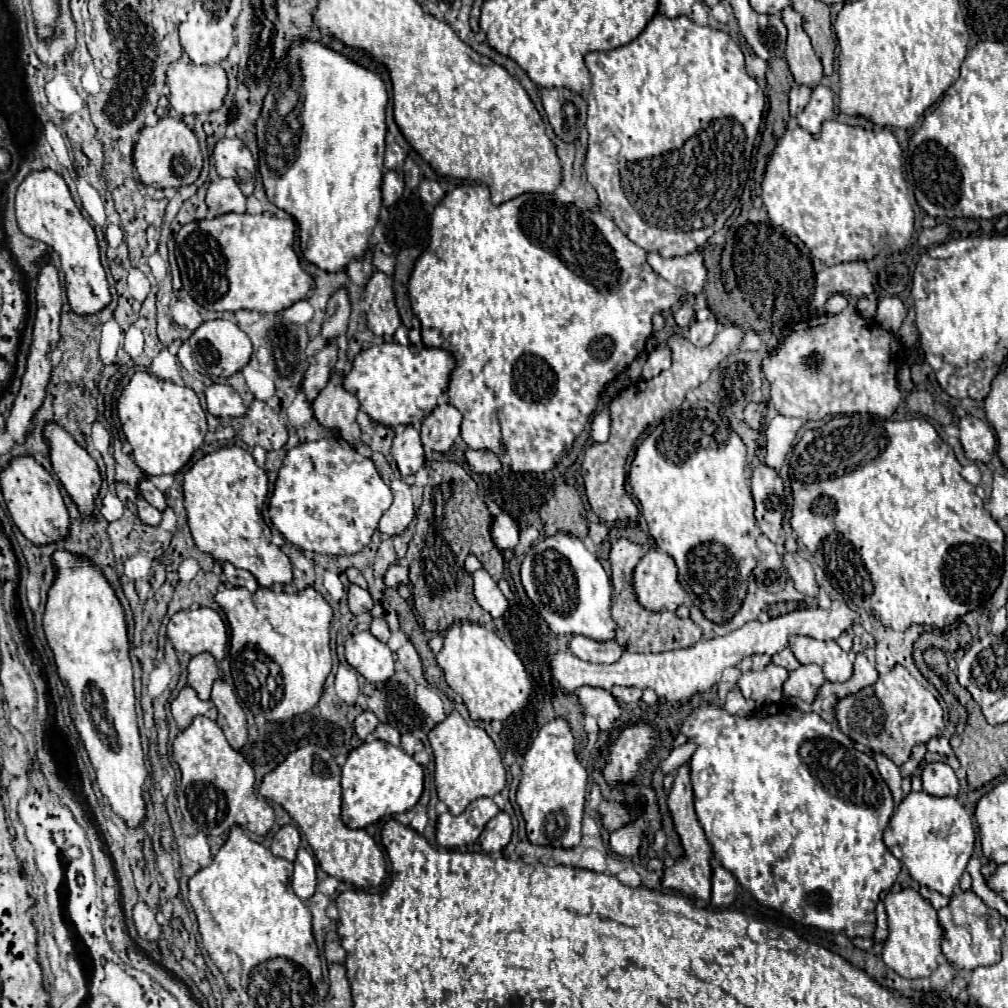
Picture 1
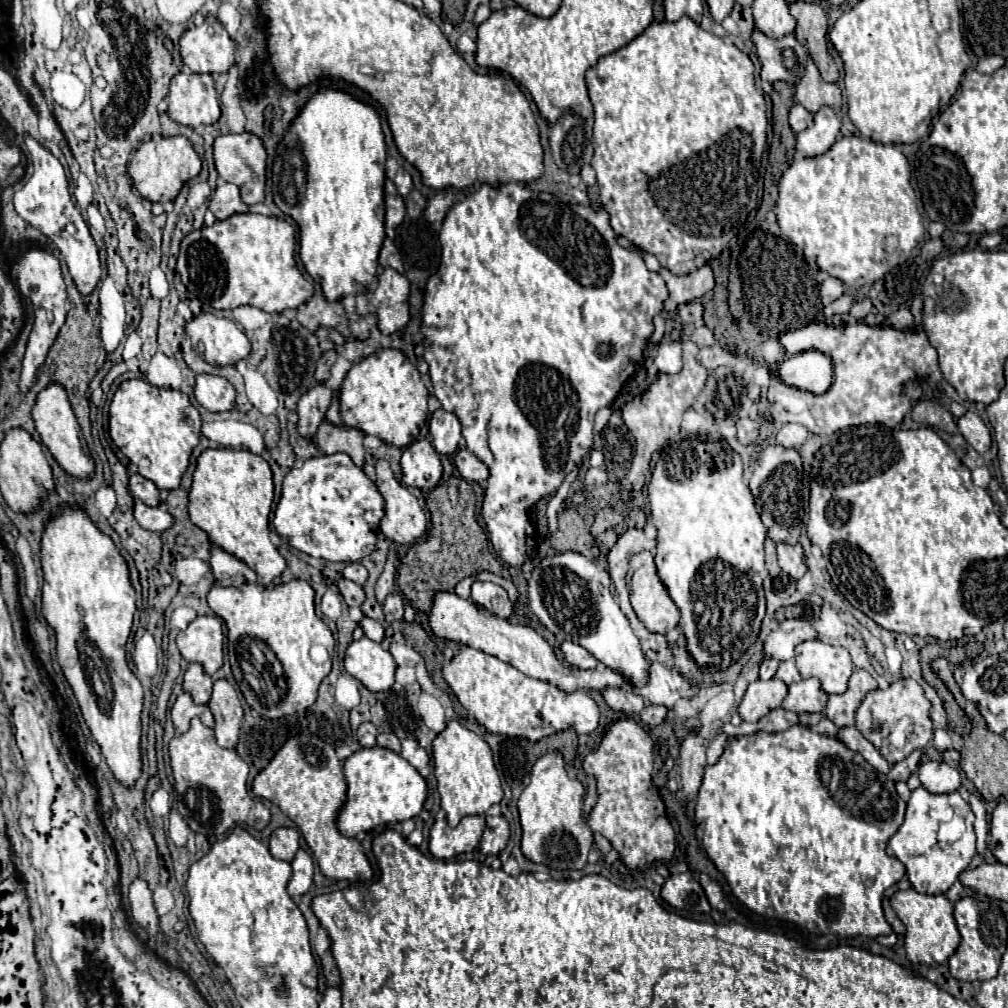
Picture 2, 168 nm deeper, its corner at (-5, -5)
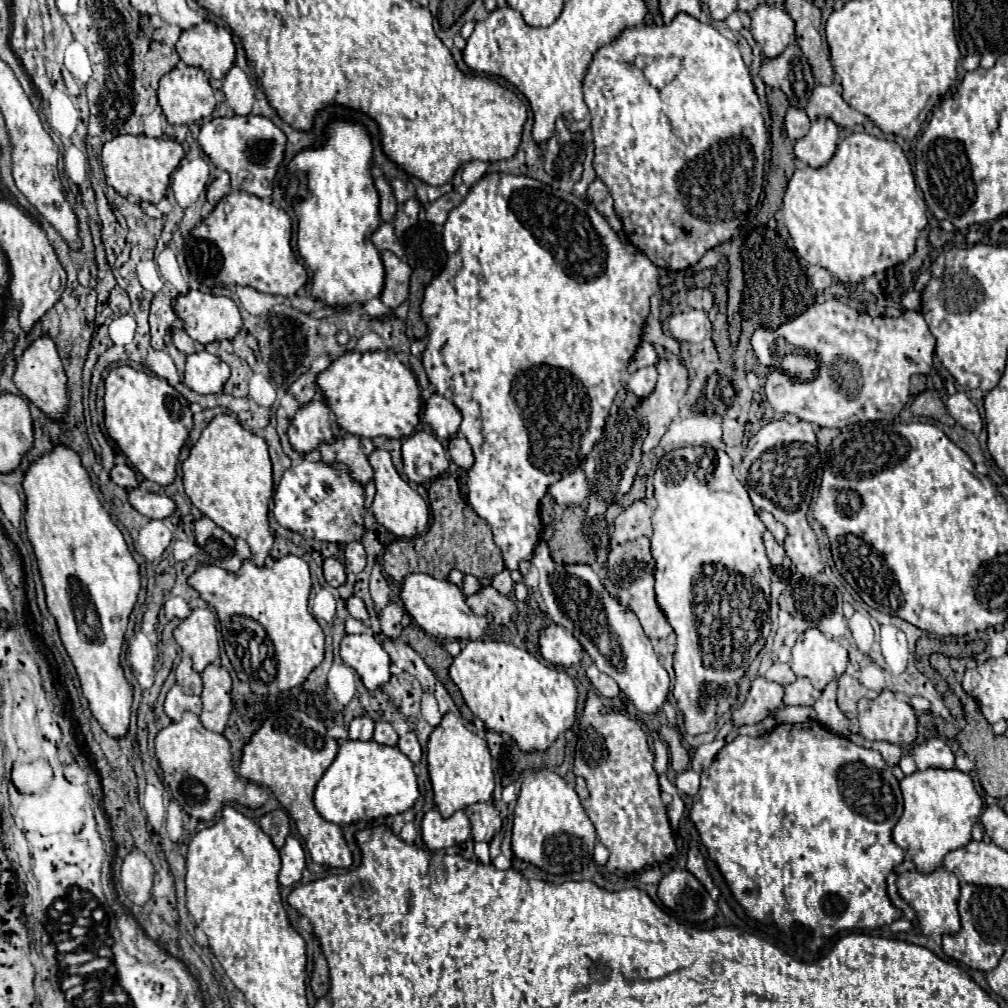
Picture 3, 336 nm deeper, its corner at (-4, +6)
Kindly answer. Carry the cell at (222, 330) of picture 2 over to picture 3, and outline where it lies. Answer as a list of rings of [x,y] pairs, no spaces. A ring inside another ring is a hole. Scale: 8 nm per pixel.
[[[190,289],[186,295],[178,295],[172,303],[176,315],[182,319],[184,323],[184,331],[200,343],[212,343],[212,341],[222,341],[222,339],[232,339],[240,327],[242,327],[242,319],[240,319],[240,311],[234,299],[224,297],[224,295],[212,295],[212,293],[202,293],[202,291],[194,291]]]

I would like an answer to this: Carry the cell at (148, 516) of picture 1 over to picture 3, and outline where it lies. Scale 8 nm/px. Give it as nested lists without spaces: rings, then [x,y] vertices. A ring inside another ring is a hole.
[[[138,487],[128,491],[128,501],[140,515],[146,515],[148,519],[166,519],[176,511],[176,503],[170,497],[148,493]]]

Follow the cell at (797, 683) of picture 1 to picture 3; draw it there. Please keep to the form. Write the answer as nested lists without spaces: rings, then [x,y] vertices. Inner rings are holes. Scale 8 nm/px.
[[[796,679],[784,689],[784,705],[814,705],[818,697],[820,691],[816,691],[808,679]]]

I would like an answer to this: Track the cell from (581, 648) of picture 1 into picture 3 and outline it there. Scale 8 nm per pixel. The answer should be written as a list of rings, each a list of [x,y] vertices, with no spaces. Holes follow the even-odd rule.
[[[548,625],[540,631],[538,651],[548,663],[558,667],[576,665],[584,655],[580,641],[560,625]]]

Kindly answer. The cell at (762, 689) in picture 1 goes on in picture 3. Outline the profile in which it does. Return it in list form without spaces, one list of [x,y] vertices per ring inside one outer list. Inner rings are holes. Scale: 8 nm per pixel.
[[[764,677],[754,679],[750,693],[744,705],[732,713],[732,721],[736,727],[740,725],[756,725],[762,719],[774,715],[782,707],[784,687],[766,681]]]

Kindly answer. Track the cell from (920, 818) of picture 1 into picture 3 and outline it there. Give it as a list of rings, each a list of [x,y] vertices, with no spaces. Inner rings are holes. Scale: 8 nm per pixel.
[[[926,769],[906,775],[900,781],[904,797],[904,813],[896,823],[892,837],[914,861],[916,869],[930,873],[942,865],[942,859],[952,849],[964,847],[972,835],[972,825],[982,811],[982,799],[976,793],[972,775],[960,769]]]

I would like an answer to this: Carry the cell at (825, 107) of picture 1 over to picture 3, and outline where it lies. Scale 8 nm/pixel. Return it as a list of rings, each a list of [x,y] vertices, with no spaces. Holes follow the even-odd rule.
[[[818,119],[812,123],[806,137],[794,143],[794,155],[800,163],[806,163],[814,169],[824,167],[838,145],[840,129],[830,119]]]

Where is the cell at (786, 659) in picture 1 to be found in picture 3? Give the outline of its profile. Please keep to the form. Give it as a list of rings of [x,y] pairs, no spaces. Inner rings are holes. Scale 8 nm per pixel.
[[[772,665],[766,673],[764,673],[764,679],[766,681],[774,681],[774,683],[780,683],[780,685],[790,685],[794,679],[796,679],[796,675],[792,673],[792,669],[790,669],[790,665]]]

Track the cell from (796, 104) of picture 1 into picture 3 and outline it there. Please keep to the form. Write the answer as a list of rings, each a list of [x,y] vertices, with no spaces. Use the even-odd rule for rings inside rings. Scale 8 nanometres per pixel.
[[[794,107],[786,113],[784,123],[786,123],[786,133],[788,133],[790,141],[798,141],[810,129],[810,119],[808,119],[806,111],[800,111],[800,109],[794,109]]]

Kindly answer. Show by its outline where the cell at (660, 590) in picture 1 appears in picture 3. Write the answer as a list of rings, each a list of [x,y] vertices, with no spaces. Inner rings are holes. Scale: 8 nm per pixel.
[[[640,537],[622,545],[614,545],[608,553],[606,571],[608,571],[608,577],[604,581],[606,591],[638,617],[644,633],[652,641],[666,639],[672,633],[672,627],[668,625],[668,621],[664,621],[664,615],[660,613],[660,607],[654,597],[654,559],[650,555],[650,539]],[[638,567],[644,567],[644,569],[638,569]]]

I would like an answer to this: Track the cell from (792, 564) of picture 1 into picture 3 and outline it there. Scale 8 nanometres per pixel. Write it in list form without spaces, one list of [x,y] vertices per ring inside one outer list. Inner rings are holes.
[[[756,509],[756,515],[760,517],[760,521],[766,525],[766,529],[776,537],[776,541],[784,543],[784,537],[786,537],[786,529],[780,521],[776,521],[768,511],[762,511],[762,509]]]

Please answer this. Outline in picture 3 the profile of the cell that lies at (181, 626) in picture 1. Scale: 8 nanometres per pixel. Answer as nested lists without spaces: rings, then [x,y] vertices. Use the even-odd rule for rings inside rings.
[[[194,609],[188,619],[184,619],[176,629],[174,629],[174,639],[182,647],[184,653],[188,653],[194,661],[194,671],[202,671],[206,665],[214,663],[218,659],[218,631],[216,631],[216,619],[214,613],[206,609]]]

